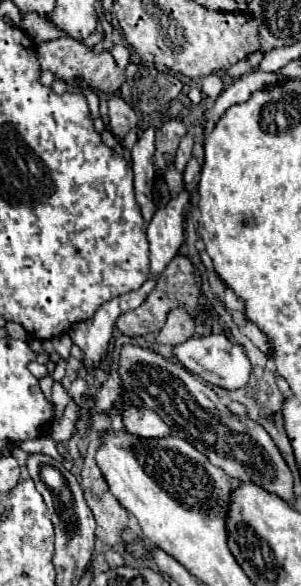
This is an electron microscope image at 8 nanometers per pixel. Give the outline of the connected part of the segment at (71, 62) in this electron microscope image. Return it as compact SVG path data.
M59 37L59 39L53 39L53 41L39 43L37 45L37 57L39 57L39 63L41 63L43 71L51 71L63 81L71 81L71 79L79 77L89 87L99 89L103 93L117 93L121 89L121 83L125 81L125 73L123 73L123 69L117 67L111 53L105 51L105 53L95 55L95 53L91 53L89 47L81 45L73 37Z

